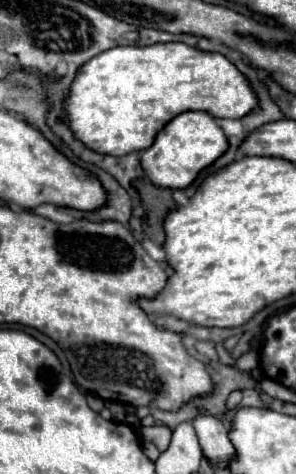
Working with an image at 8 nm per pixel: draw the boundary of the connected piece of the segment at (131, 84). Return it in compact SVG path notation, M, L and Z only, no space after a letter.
M181 42L153 44L153 46L117 46L105 50L93 60L87 60L71 82L69 96L63 100L63 114L69 130L89 150L125 156L129 152L141 152L149 148L155 134L177 114L187 110L211 112L217 118L243 118L257 108L257 96L253 94L247 78L221 54L201 52Z

